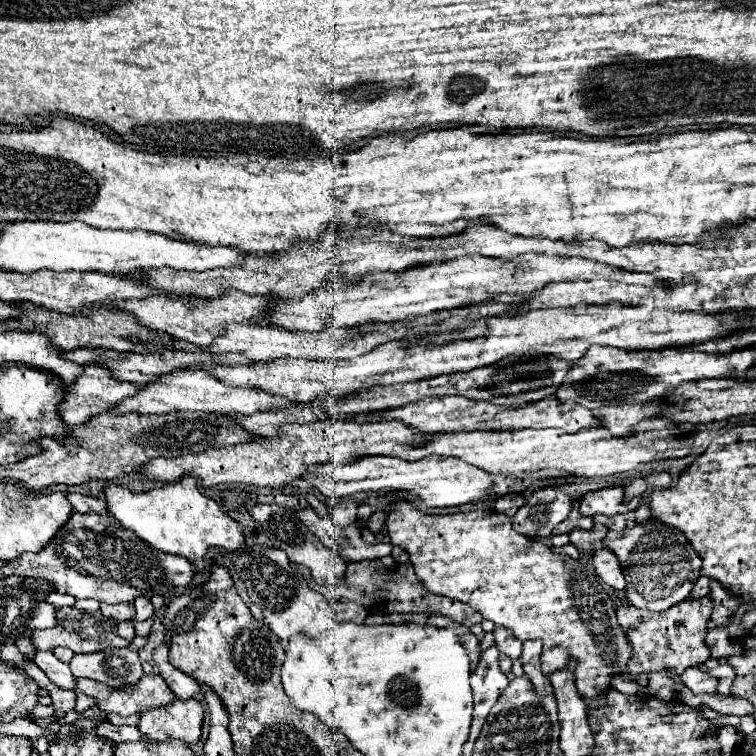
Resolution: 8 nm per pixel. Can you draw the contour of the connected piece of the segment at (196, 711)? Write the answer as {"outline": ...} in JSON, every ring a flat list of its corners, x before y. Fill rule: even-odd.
{"outline":[[187,699,141,713,141,721,137,727,143,735,147,735,147,739,181,739,191,745,201,737,201,723,203,705,195,699]]}

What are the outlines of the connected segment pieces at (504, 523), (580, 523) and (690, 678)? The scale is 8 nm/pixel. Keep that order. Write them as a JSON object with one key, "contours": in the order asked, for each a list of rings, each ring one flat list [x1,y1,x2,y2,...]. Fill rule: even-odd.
{"contours":[[[406,500,396,501,392,504,385,525,391,543,409,553,417,577,431,593,447,595,451,599,469,603,485,619,491,619,495,625,511,629,513,635,521,641,541,639,541,669,545,675,553,673,555,669,563,669,567,665,567,659,575,657,579,661,575,671,575,683,585,699,597,697,599,693,609,689,609,679,625,671,625,665,631,657,631,647,615,619,611,599,615,591,609,589,607,583,601,583,595,571,583,567,583,563,571,559,569,555,555,553,539,539,525,539,525,535,513,531,507,519,499,519,495,515,471,519,463,513,425,515,414,508,416,507]],[[575,505,575,507,571,509,569,517,567,517,561,525,557,525,557,527,553,529,553,535,557,535,557,533,569,533,569,531,573,531,573,529,591,529,591,527,593,527,593,519,581,515,581,513,579,513,579,507]],[[691,667,687,669,683,675,681,675,681,681,695,693,695,695,701,695,701,693,709,693,709,695,715,695,717,693,717,685,719,685,719,679,717,677,711,677,705,669,701,667]]]}

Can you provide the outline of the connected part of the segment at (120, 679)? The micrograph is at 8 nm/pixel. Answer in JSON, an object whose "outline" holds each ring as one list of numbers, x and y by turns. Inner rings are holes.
{"outline":[[109,647,91,655,73,655,69,667,75,677,89,677,111,687,137,683,143,675,139,655,131,647]]}

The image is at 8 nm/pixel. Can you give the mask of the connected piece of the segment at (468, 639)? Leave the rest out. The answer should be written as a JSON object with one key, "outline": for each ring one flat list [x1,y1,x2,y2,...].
{"outline":[[469,631,461,637,461,643,467,647,467,653,469,653,469,657,471,657,471,669,475,669,477,667,477,661,479,661,479,655,481,655,481,651,479,651,479,641,473,637,473,635,469,635]]}

